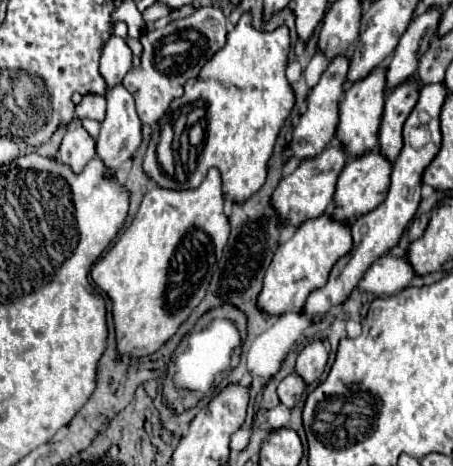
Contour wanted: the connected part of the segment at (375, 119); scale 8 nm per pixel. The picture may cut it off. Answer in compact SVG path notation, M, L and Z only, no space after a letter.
M380 65L372 69L364 79L352 83L352 87L344 91L344 97L340 101L340 125L336 135L340 137L348 155L358 157L378 147L378 131L384 113L384 99L386 99L386 69Z

